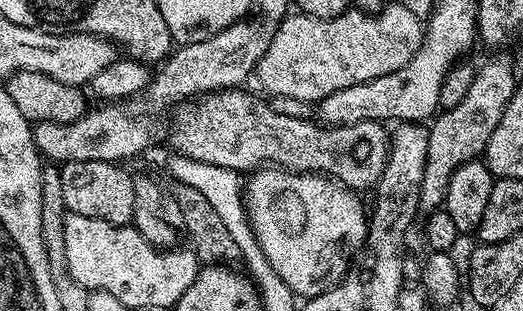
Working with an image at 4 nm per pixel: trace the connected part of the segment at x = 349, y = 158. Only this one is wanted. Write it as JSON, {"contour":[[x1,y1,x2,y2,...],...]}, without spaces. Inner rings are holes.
{"contour":[[227,89,208,93,192,102,185,102,177,109,175,131,171,134,171,146,178,155,205,162,206,165,221,166,238,172,251,172,266,164,276,164,288,171,314,172,336,179,354,192,370,191,378,185,390,148,386,127,378,121,351,125,322,126,311,120,291,118,275,112,264,99,245,92,246,89]]}

